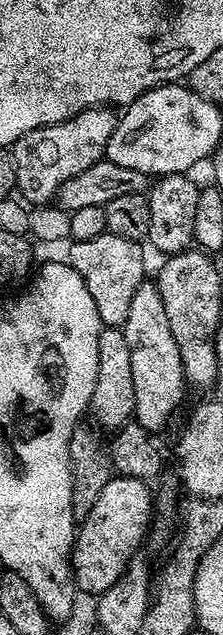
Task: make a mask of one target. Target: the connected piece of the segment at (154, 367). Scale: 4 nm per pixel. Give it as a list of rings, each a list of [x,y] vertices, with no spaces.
[[[143,279],[140,287],[136,287],[136,295],[132,295],[128,319],[120,328],[124,339],[128,339],[128,351],[132,355],[133,420],[154,435],[157,434],[157,429],[162,429],[169,423],[170,416],[178,409],[182,391],[186,391],[188,386],[180,359],[180,347],[176,347],[176,338],[172,336],[172,327],[168,327],[168,314],[164,311],[164,299],[160,299],[160,291],[153,280]]]

